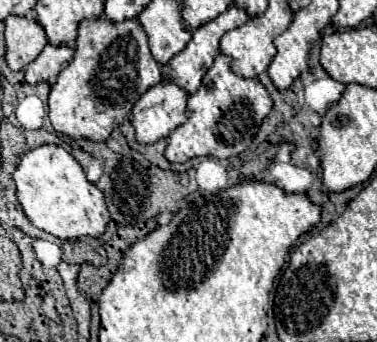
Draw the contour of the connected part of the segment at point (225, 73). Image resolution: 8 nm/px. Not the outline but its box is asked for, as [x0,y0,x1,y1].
[165,55,273,163]

